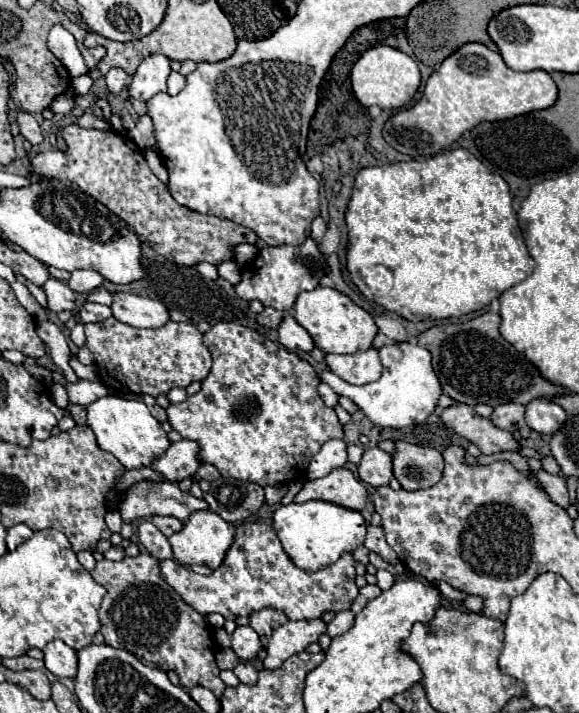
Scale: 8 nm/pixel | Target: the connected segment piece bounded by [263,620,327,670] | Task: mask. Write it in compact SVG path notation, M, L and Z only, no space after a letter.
M289 620L287 624L281 624L271 636L267 644L267 656L263 660L263 666L269 670L279 668L289 656L303 652L309 644L317 642L317 638L325 632L323 620Z

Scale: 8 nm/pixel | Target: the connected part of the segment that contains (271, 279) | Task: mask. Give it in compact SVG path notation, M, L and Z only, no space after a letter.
M307 238L301 246L265 246L259 250L257 258L243 270L241 282L235 284L235 294L243 300L259 300L263 306L271 306L275 310L289 310L295 304L299 292L313 290L319 286L319 278L327 274L325 256L317 248L317 244Z

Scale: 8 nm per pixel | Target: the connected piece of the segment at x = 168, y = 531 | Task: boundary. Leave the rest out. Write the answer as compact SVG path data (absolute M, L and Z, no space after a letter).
M153 516L151 518L151 522L165 534L165 536L171 536L171 534L175 534L175 532L179 532L181 530L181 526L183 526L183 522L181 520L177 520L177 518L171 518L171 516Z

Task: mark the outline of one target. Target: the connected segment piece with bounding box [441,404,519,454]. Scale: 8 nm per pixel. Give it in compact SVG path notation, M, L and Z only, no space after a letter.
M453 404L441 412L445 426L455 430L459 436L473 442L483 454L495 454L503 450L517 450L519 444L511 432L495 428L489 418L479 416L467 404Z

